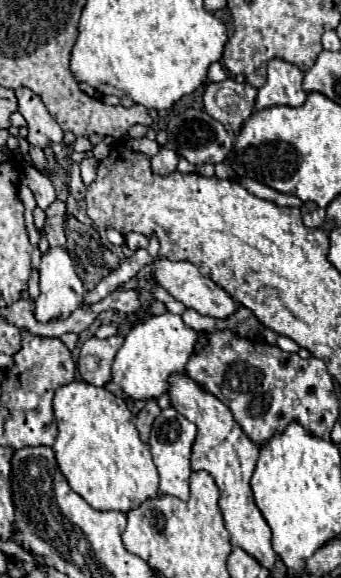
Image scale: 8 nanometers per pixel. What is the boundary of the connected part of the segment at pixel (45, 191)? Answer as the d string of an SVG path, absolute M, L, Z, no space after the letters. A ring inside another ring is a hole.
M27 168L27 170L23 172L23 184L27 184L27 186L33 190L35 200L37 200L37 206L39 206L41 210L47 210L47 208L57 200L55 188L53 188L51 180L49 180L45 174L37 172L35 168Z

